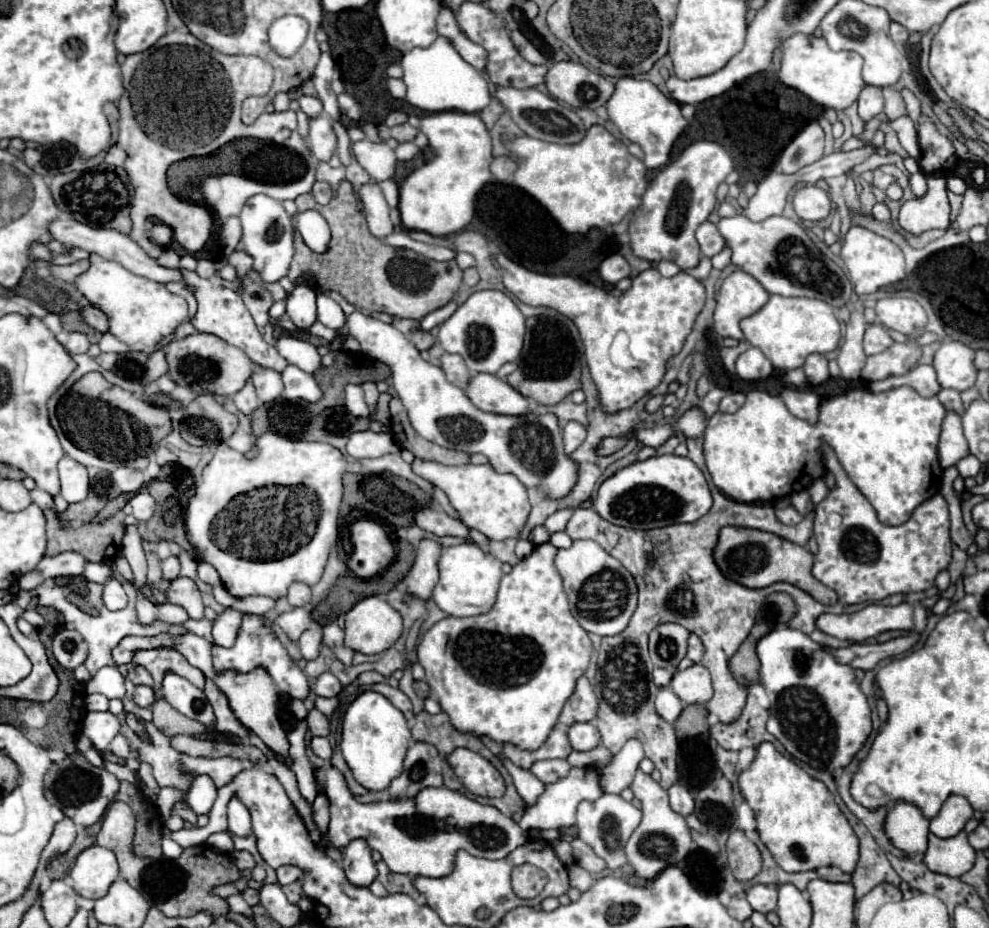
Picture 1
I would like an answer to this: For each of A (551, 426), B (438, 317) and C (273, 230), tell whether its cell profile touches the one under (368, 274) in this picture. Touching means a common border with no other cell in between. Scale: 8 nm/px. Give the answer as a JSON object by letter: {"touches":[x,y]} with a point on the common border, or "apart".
{"A":{"touches":[366,311]},"B":{"touches":[434,309]},"C":{"touches":[292,257]}}

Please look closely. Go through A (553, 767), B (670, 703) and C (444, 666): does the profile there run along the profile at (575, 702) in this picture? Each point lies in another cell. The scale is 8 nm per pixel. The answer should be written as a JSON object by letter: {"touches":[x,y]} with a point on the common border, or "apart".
{"A":"apart","B":"apart","C":{"touches":[572,693]}}

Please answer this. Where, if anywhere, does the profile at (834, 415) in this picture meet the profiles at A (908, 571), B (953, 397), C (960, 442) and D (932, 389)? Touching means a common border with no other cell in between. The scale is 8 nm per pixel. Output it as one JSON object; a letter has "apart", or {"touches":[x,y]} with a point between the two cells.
{"A":{"touches":[861,492]},"B":{"touches":[941,403]},"C":{"touches":[938,441]},"D":{"touches":[900,387]}}

